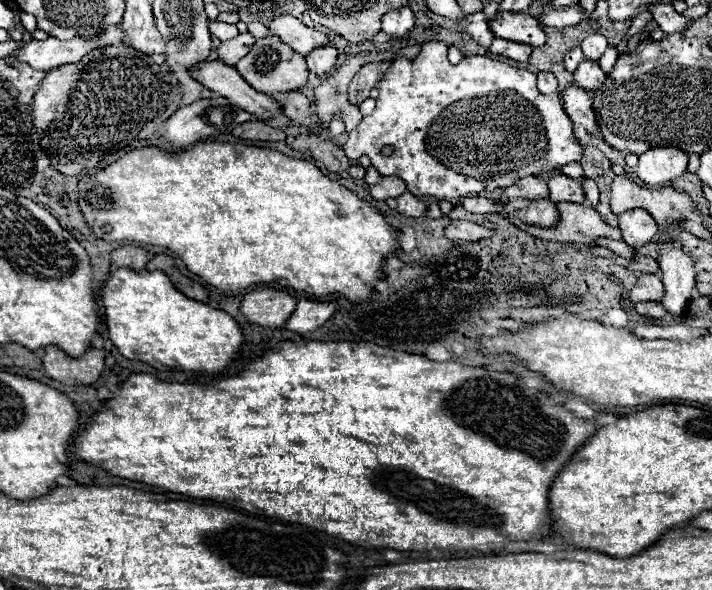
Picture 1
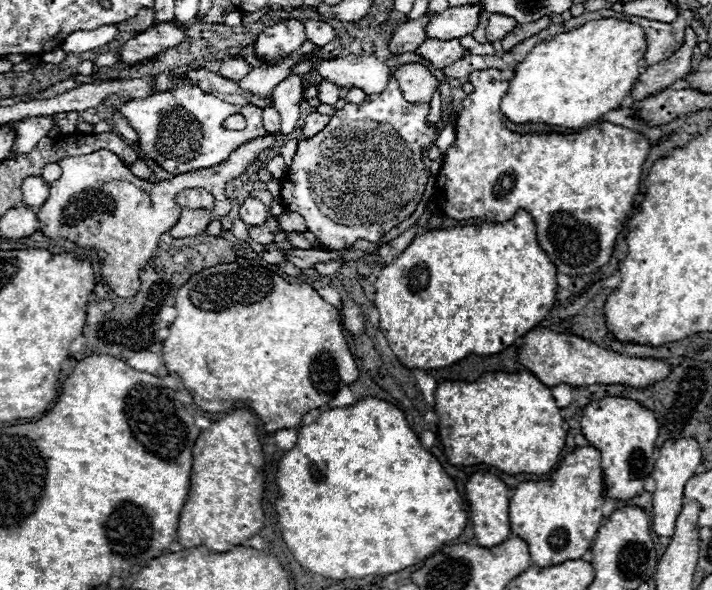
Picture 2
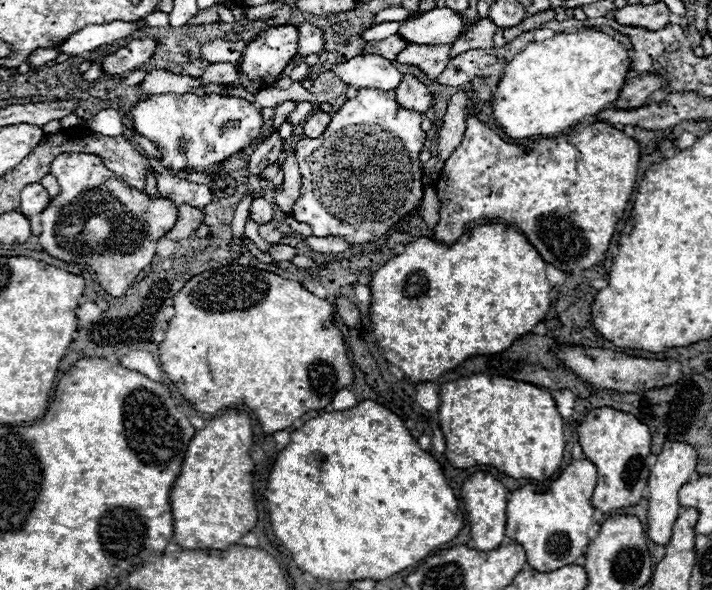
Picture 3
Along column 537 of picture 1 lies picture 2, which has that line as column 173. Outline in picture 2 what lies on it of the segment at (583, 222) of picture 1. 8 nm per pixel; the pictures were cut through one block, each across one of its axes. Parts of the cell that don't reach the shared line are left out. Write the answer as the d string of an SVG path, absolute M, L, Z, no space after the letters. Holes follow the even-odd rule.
M182 208L182 214L178 218L178 224L168 232L172 238L186 238L186 236L196 236L206 230L206 226L212 222L214 214L210 210L190 210Z

